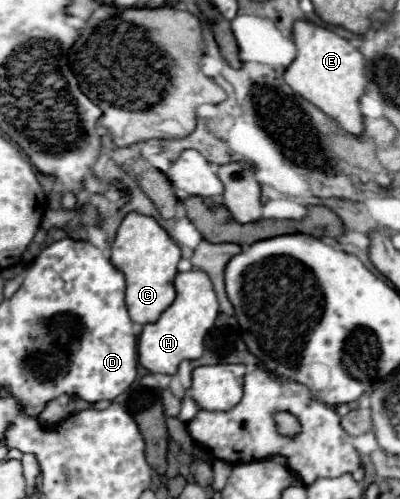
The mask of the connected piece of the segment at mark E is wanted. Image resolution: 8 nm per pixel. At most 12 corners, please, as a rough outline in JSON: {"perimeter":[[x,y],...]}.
{"perimeter":[[294,23],[286,83],[346,133],[362,135],[362,53]]}

